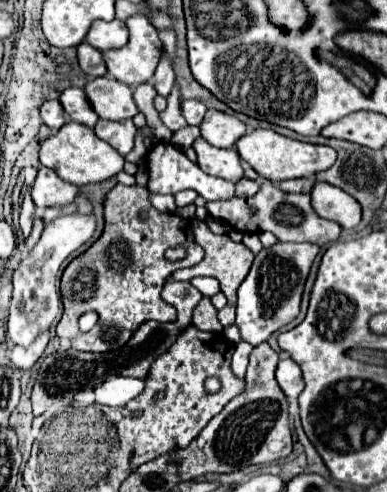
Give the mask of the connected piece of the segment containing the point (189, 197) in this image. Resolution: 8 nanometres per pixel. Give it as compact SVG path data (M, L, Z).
M183 190L183 192L177 192L175 194L175 202L177 202L177 206L179 208L183 208L183 206L189 206L189 204L193 204L195 200L197 200L197 192L195 190Z

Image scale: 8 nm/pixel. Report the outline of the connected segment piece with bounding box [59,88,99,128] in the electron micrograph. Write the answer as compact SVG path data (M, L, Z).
M67 88L59 100L73 122L93 128L95 122L99 120L97 114L93 114L93 108L89 106L89 100L85 98L85 92L81 88Z

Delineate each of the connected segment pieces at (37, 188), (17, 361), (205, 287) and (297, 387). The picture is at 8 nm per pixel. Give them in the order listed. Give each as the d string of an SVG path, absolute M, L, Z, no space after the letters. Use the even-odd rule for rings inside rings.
M39 168L39 174L33 182L33 202L37 208L49 208L49 206L67 206L75 200L79 188L75 184L69 184L57 176L55 170Z
M45 332L43 336L39 336L29 348L19 348L15 346L13 352L11 352L11 364L15 364L15 368L19 370L31 370L33 364L41 358L45 346L49 342L49 334Z
M193 278L191 284L193 284L195 288L199 288L199 290L203 292L203 296L209 296L209 298L219 292L219 282L217 282L217 278Z
M281 354L279 366L277 366L277 382L287 398L297 398L303 390L303 372L297 366L297 362L289 358L289 354Z

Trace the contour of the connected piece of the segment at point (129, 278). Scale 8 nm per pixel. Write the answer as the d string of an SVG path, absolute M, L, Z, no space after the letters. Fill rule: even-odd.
M117 184L107 192L103 204L105 228L97 242L93 242L81 256L73 258L63 270L61 296L63 296L63 318L57 324L57 336L71 340L75 350L83 352L109 352L127 344L133 332L147 320L173 322L177 310L161 298L163 284L171 272L201 262L203 250L195 242L191 221L179 214L159 212L149 202L149 190L141 186ZM145 210L147 220L141 222L137 212ZM169 248L185 248L187 256L177 262L165 258ZM85 312L97 312L99 322L91 332L79 330L79 316Z

